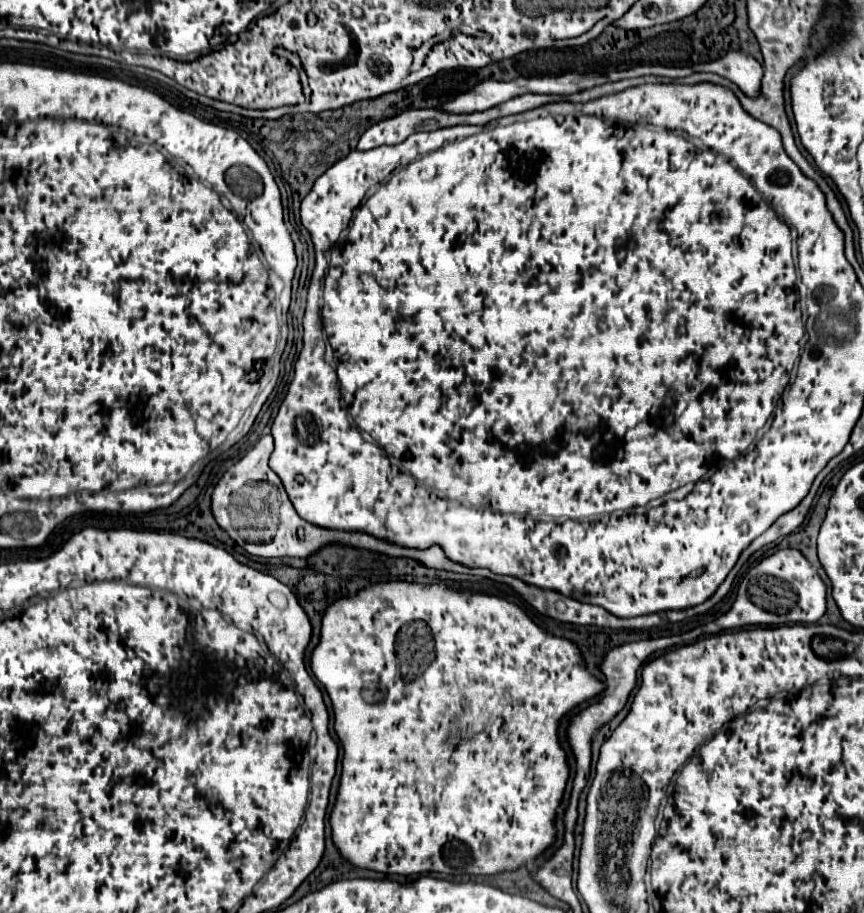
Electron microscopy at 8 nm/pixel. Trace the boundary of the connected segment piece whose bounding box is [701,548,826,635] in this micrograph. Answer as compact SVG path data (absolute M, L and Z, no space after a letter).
M784 548L778 550L776 554L764 558L758 566L754 566L742 580L740 590L738 590L738 598L732 604L732 608L719 618L710 621L707 625L708 629L702 633L704 635L718 634L730 628L742 628L742 626L780 626L780 624L814 624L818 622L826 612L826 586L822 582L822 578L816 574L816 570L810 566L810 562L802 556L800 550L794 548Z

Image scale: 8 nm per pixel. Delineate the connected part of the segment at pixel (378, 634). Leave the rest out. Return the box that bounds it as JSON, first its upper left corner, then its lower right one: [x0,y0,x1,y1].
[312,580,606,876]

